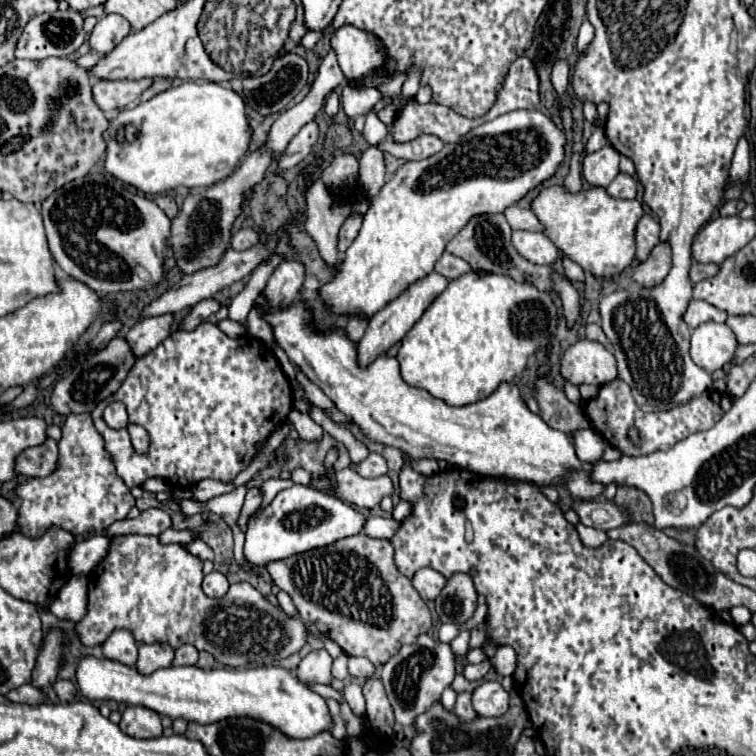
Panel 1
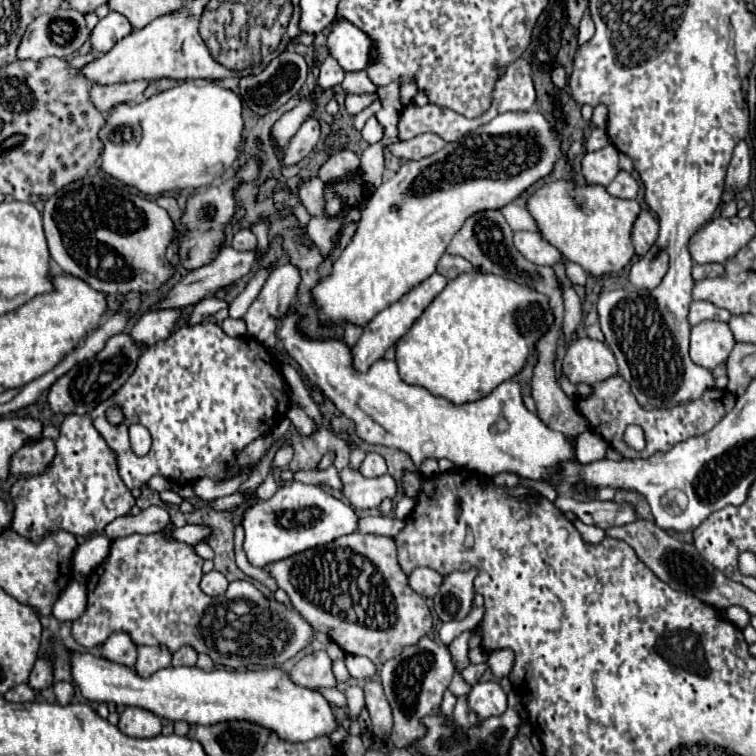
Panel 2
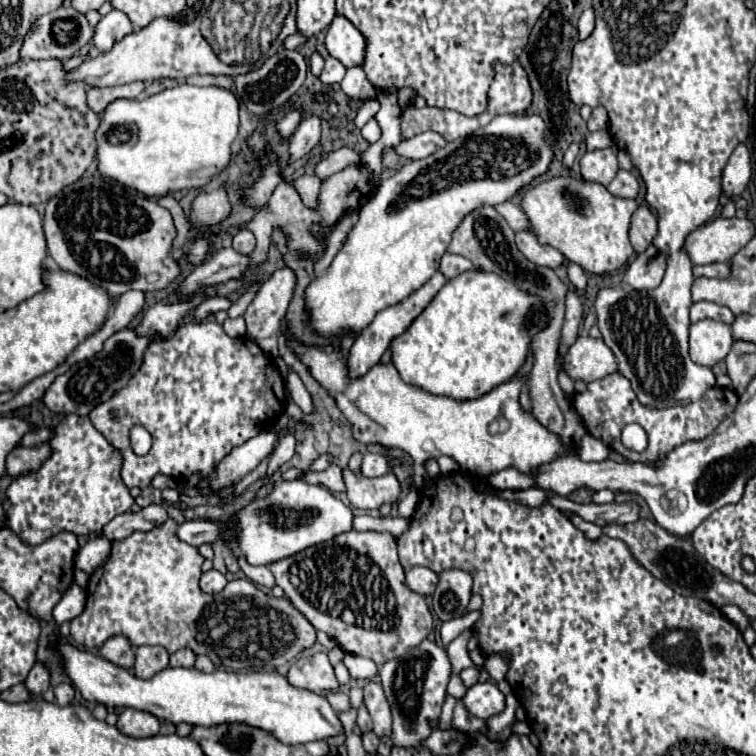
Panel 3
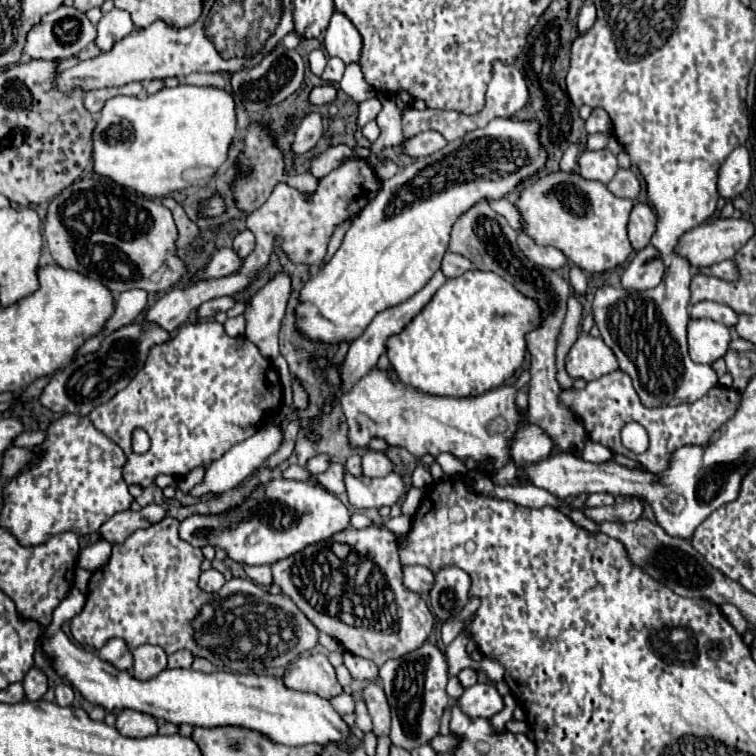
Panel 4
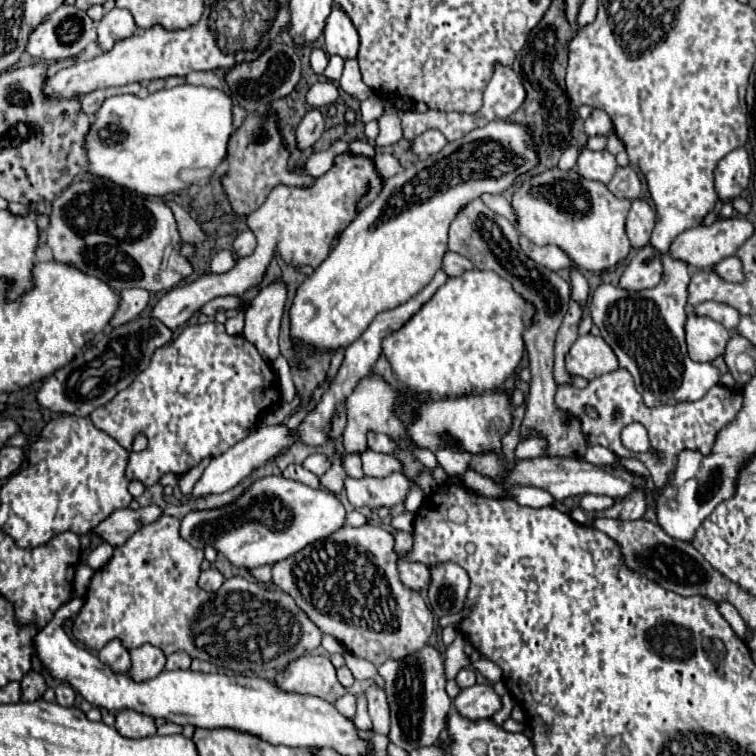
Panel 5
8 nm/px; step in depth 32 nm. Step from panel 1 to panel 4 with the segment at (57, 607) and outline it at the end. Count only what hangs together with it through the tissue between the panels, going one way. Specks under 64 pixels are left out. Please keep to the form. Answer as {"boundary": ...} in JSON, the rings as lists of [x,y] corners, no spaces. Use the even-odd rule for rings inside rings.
{"boundary":[[[74,586],[60,606],[54,610],[54,622],[44,634],[44,652],[54,658],[54,666],[60,676],[68,678],[82,696],[100,704],[106,710],[132,708],[146,712],[154,718],[164,718],[172,724],[190,724],[190,726],[244,726],[258,730],[270,740],[286,746],[304,746],[304,744],[338,744],[348,748],[348,726],[342,722],[340,714],[330,706],[326,698],[320,698],[310,692],[296,692],[284,684],[280,676],[268,674],[236,674],[236,672],[196,672],[192,668],[162,670],[150,680],[136,680],[130,672],[118,670],[112,664],[100,660],[96,654],[78,648],[68,640],[60,630],[60,624],[72,620],[82,612],[86,596]]]}

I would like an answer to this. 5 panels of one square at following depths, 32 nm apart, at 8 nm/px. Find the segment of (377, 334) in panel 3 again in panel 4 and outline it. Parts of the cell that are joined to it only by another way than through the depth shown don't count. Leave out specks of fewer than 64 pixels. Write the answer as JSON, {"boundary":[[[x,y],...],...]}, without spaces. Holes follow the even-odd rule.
{"boundary":[[[438,270],[438,272],[432,276],[432,280],[430,280],[420,292],[416,292],[412,298],[408,298],[408,300],[402,302],[402,304],[396,304],[396,306],[392,306],[392,308],[382,310],[382,312],[370,322],[370,326],[362,332],[362,336],[358,336],[358,338],[350,344],[350,350],[348,350],[346,358],[344,358],[344,364],[342,364],[342,388],[344,388],[344,390],[348,390],[356,380],[360,380],[362,376],[366,376],[366,374],[376,366],[378,358],[386,352],[388,336],[394,336],[396,332],[402,332],[402,330],[404,330],[404,324],[408,324],[408,320],[412,320],[412,316],[416,316],[416,314],[428,304],[428,300],[432,300],[432,296],[438,292],[438,288],[440,288],[444,282],[446,282],[446,276]]]}

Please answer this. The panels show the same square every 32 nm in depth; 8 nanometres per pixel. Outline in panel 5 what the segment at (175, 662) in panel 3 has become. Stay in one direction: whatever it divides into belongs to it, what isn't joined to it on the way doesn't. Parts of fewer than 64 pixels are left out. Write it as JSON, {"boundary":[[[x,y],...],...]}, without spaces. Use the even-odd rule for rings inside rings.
{"boundary":[[[174,652],[168,656],[168,662],[166,662],[166,670],[176,670],[176,668],[190,668],[192,664],[192,658],[186,654],[186,652]]]}

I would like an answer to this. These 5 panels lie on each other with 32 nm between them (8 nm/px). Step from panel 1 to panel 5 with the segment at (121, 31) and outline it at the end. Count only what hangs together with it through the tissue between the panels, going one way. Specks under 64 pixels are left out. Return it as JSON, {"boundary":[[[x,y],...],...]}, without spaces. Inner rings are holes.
{"boundary":[[[114,8],[104,14],[98,22],[98,46],[102,50],[110,50],[118,40],[128,38],[136,30],[134,18],[128,10]]]}

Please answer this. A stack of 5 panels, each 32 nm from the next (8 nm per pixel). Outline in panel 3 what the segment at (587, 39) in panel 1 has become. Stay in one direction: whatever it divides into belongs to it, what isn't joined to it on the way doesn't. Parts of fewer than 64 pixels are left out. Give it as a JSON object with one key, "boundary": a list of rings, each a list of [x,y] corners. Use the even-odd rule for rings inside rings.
{"boundary":[[[588,6],[578,22],[578,32],[580,32],[580,40],[586,40],[588,36],[592,36],[594,32],[594,10]]]}

